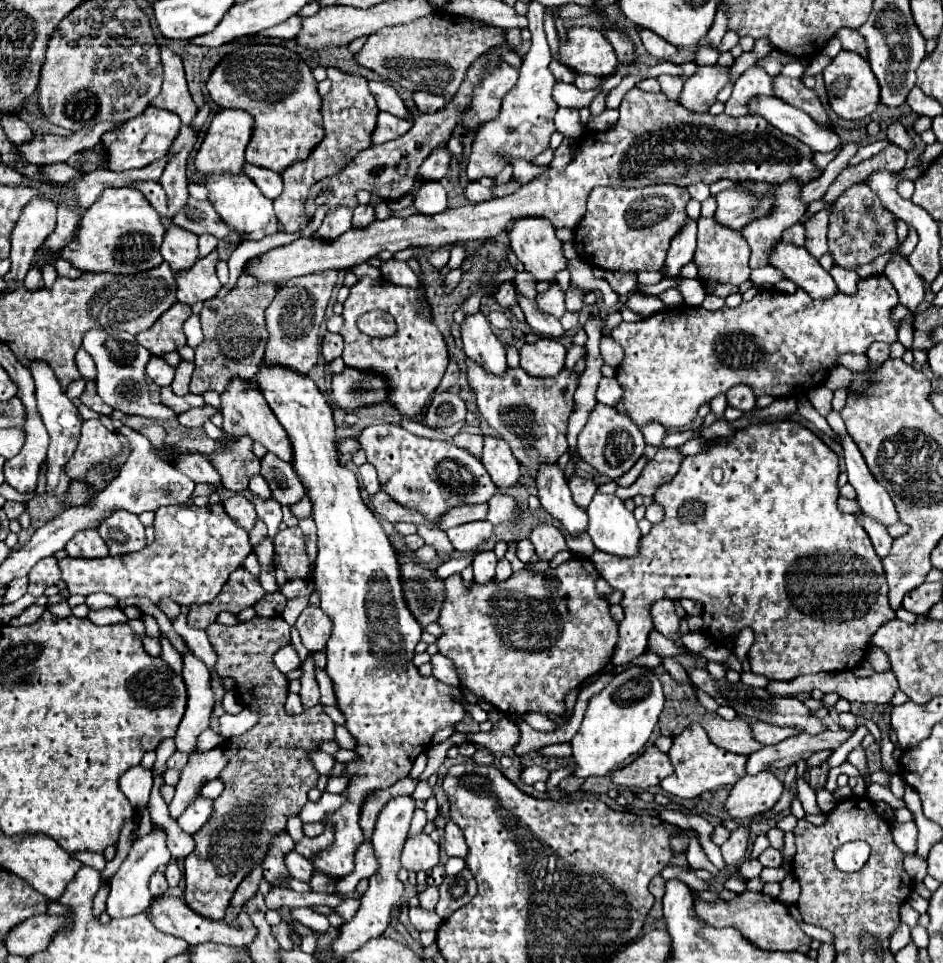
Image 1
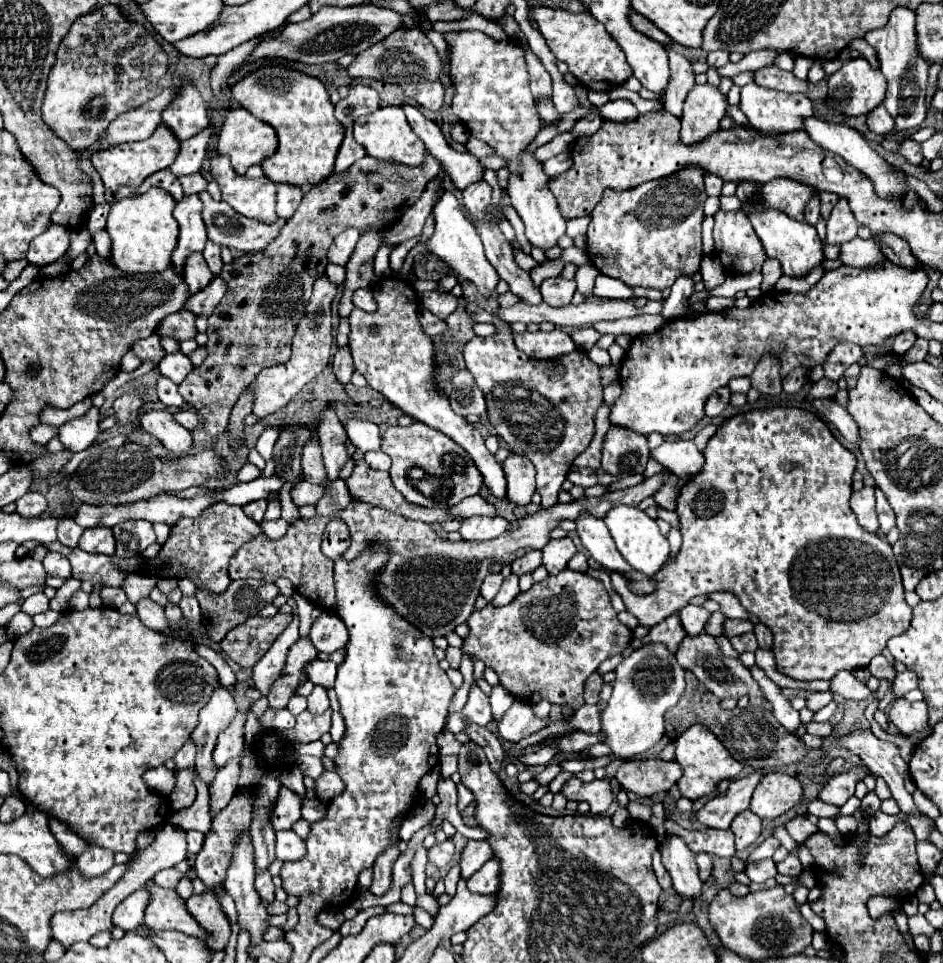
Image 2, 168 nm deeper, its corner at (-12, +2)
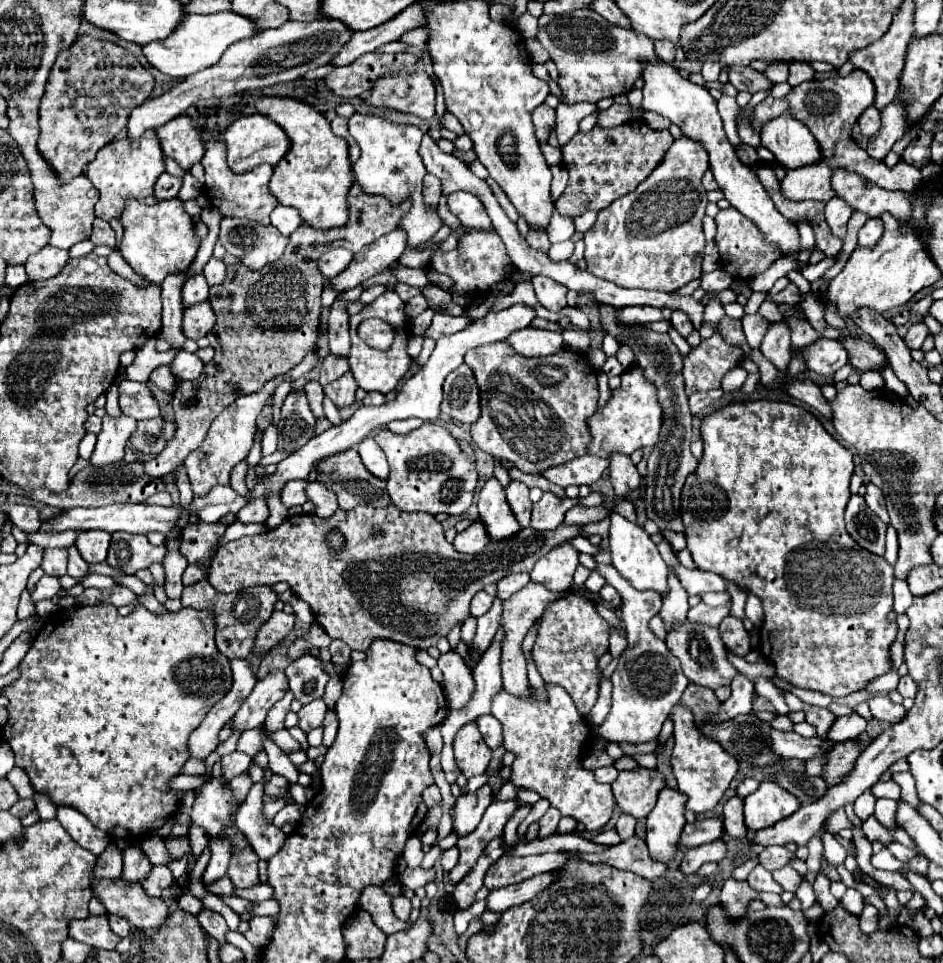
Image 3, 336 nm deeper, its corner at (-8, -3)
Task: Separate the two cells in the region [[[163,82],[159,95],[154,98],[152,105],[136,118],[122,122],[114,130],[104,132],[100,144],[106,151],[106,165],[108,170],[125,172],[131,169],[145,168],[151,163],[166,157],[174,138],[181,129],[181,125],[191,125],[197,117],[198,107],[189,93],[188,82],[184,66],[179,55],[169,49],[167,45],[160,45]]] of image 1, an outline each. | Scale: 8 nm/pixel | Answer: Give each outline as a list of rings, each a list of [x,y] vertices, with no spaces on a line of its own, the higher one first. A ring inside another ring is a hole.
[[[160,45],[163,82],[159,95],[152,101],[152,106],[177,114],[181,123],[191,125],[197,117],[198,107],[189,93],[184,66],[179,55],[167,45]]]
[[[150,105],[136,118],[122,122],[114,130],[104,132],[100,144],[102,144],[102,149],[106,151],[108,170],[125,172],[131,169],[145,168],[156,160],[166,157],[174,138],[181,129],[181,125],[181,120],[177,114]]]

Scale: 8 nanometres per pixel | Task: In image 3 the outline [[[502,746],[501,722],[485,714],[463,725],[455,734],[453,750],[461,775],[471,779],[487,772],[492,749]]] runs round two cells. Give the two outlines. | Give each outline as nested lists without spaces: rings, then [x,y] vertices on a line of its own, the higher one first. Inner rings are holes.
[[[485,714],[474,718],[479,732],[485,740],[485,744],[492,749],[502,746],[502,726],[501,722],[493,715]]]
[[[474,720],[455,734],[453,750],[457,767],[465,779],[487,772],[492,752]]]

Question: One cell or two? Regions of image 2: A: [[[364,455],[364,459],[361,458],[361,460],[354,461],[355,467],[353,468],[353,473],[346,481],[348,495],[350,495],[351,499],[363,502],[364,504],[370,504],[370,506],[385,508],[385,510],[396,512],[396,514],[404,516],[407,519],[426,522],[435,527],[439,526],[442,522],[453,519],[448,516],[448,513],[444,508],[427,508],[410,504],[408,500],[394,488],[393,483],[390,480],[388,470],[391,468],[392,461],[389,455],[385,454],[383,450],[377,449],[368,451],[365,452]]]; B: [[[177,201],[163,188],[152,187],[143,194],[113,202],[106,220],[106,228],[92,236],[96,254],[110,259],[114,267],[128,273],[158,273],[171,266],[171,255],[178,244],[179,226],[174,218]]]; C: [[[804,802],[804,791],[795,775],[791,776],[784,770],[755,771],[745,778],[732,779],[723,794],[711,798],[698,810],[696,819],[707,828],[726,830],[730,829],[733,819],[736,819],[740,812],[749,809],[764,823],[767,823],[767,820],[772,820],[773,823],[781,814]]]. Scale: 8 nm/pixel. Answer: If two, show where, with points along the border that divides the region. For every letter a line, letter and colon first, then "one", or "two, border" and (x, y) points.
A: two, border (364, 459), (372, 468), (387, 471)
B: two, border (105, 229), (111, 242), (110, 258)
C: two, border (763, 772), (752, 792), (748, 805), (749, 808)

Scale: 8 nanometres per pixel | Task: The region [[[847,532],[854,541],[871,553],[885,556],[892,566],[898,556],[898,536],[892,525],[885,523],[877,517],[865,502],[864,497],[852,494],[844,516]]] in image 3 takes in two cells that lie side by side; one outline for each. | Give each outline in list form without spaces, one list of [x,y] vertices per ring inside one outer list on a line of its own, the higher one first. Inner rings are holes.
[[[852,494],[847,503],[844,521],[847,532],[857,544],[871,553],[884,556],[887,526],[867,505],[864,497]]]
[[[892,525],[887,526],[886,529],[886,542],[885,542],[885,559],[892,566],[896,563],[898,556],[898,536],[896,529]]]

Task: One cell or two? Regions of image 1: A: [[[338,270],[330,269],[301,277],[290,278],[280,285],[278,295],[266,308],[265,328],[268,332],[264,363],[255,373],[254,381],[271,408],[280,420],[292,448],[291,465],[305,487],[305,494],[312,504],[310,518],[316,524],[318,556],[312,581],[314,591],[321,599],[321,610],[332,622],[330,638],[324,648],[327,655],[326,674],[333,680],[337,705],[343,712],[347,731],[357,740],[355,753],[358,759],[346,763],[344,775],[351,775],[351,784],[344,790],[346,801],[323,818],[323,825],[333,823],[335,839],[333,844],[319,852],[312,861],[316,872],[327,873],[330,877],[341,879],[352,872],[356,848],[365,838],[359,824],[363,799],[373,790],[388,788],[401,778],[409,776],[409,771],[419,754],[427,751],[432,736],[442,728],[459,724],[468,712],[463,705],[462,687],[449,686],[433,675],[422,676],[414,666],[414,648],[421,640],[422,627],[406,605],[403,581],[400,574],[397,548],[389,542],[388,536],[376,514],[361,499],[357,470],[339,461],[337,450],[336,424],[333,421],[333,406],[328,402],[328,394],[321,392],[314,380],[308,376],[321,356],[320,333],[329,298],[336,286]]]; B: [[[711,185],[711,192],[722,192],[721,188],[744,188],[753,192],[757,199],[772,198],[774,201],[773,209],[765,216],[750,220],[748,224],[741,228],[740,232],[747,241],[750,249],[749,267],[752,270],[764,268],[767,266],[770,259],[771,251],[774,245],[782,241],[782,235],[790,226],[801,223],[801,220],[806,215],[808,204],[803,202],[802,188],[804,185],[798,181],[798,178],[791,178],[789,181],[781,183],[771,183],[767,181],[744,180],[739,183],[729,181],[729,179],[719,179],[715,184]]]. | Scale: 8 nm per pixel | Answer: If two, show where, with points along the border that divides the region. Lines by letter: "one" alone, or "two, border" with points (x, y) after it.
A: two, border (264, 363), (280, 364), (296, 372), (307, 374)
B: one

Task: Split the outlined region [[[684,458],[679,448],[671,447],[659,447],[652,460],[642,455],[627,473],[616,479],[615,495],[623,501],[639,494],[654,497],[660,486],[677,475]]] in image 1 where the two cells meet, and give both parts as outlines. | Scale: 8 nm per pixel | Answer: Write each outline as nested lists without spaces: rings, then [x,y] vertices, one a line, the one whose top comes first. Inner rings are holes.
[[[659,447],[655,457],[648,460],[635,483],[629,487],[616,488],[615,495],[623,501],[639,494],[643,497],[654,497],[660,486],[670,482],[677,475],[684,458],[686,457],[679,448]]]
[[[642,455],[641,457],[639,457],[639,460],[635,462],[633,467],[631,467],[629,471],[627,471],[627,473],[616,479],[618,487],[629,487],[631,486],[631,484],[634,484],[635,480],[639,478],[641,471],[643,471],[643,468],[645,468],[645,465],[647,465],[647,462],[648,459],[646,458],[646,456]]]

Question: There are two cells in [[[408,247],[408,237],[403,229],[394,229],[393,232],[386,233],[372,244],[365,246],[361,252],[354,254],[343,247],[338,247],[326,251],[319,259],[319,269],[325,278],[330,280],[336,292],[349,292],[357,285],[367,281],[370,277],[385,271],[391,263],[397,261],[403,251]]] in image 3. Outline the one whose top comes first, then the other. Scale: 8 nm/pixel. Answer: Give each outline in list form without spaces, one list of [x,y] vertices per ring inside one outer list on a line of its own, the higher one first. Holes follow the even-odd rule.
[[[394,229],[372,244],[365,246],[361,252],[354,254],[348,268],[340,276],[330,280],[336,292],[349,292],[370,277],[385,271],[391,263],[397,261],[408,247],[408,237],[403,229]]]
[[[338,247],[326,251],[319,259],[319,269],[322,275],[329,280],[333,277],[340,276],[348,268],[349,263],[353,260],[354,253],[349,249]]]

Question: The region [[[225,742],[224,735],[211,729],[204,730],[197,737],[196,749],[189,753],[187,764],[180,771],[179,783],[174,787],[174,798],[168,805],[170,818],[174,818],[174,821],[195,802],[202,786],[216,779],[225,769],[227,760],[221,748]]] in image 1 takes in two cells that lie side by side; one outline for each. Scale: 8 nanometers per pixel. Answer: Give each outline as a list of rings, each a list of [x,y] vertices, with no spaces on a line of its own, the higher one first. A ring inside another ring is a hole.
[[[211,729],[204,730],[199,734],[196,741],[196,749],[193,749],[189,755],[206,752],[212,749],[221,748],[226,742],[226,737],[220,734],[219,731]]]
[[[222,748],[190,755],[185,768],[180,771],[179,783],[174,787],[174,798],[168,805],[170,818],[177,821],[177,817],[199,797],[202,786],[216,779],[225,765],[227,760]]]

